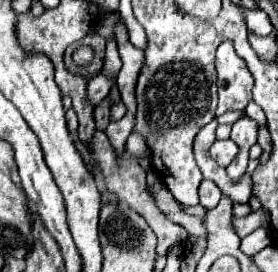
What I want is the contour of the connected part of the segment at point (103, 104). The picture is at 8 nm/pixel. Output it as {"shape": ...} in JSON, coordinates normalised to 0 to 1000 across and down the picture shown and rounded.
{"shape":[[[385,353],[378,368],[363,368],[342,397],[342,449],[349,449],[349,471],[356,478],[378,478],[385,456],[392,456],[392,404],[399,404],[399,360]]]}

